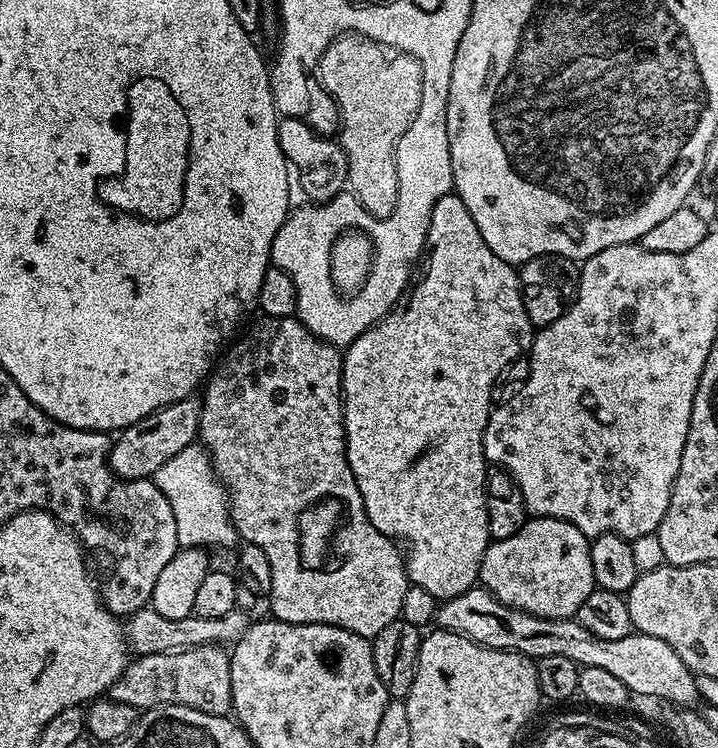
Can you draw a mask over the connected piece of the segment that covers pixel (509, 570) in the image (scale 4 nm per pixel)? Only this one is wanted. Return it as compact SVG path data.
M532 516L518 530L518 534L510 534L510 538L492 540L486 554L482 558L479 583L492 593L498 602L511 608L522 610L526 614L534 614L538 618L554 618L555 620L571 620L575 617L578 606L586 602L586 598L596 587L594 566L590 566L589 537L565 520L549 516Z

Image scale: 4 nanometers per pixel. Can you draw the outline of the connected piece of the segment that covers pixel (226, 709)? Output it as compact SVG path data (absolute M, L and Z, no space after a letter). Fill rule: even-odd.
M207 644L183 648L180 652L136 656L118 682L114 682L110 696L139 710L163 704L185 704L215 716L228 716L233 711L229 653L221 645Z

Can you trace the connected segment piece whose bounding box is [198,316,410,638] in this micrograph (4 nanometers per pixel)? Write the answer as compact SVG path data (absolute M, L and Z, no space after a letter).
M264 316L236 345L234 344L227 349L228 357L226 352L206 381L200 406L198 440L207 450L208 457L212 460L212 468L228 494L228 506L237 537L245 544L262 546L270 562L270 590L266 603L272 607L271 615L275 619L291 624L329 624L338 626L342 630L350 630L359 636L374 637L378 634L378 630L383 630L386 626L390 626L390 622L401 619L403 599L410 581L397 541L382 534L378 526L370 522L366 514L366 506L362 502L362 494L354 482L354 474L348 465L344 441L344 401L340 391L340 375L344 372L341 349L335 344L327 344L325 340L320 340L295 316L286 318Z

